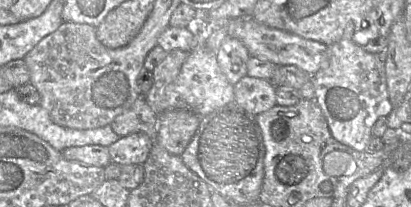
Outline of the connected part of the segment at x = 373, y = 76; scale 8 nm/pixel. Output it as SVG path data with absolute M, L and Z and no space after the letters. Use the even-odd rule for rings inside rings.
M349 23L342 39L328 46L328 64L314 75L309 76L313 83L315 98L327 121L332 136L340 143L362 152L366 151L371 140L371 130L375 122L381 117L387 117L393 110L389 100L387 80L385 73L385 51L372 54L352 41L354 34L354 24Z

